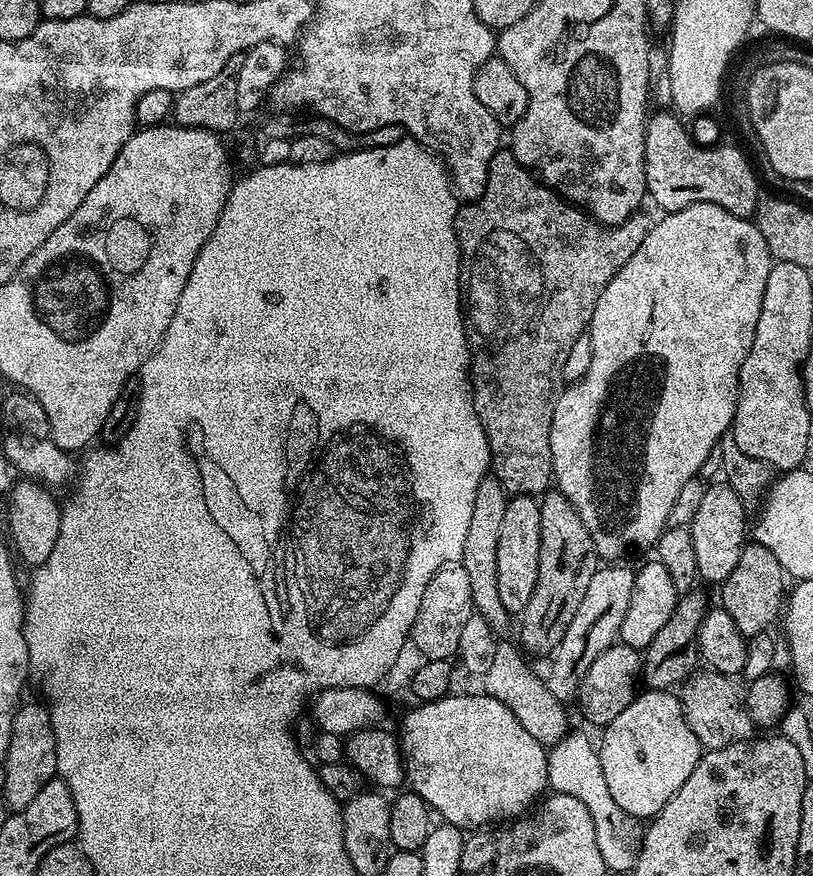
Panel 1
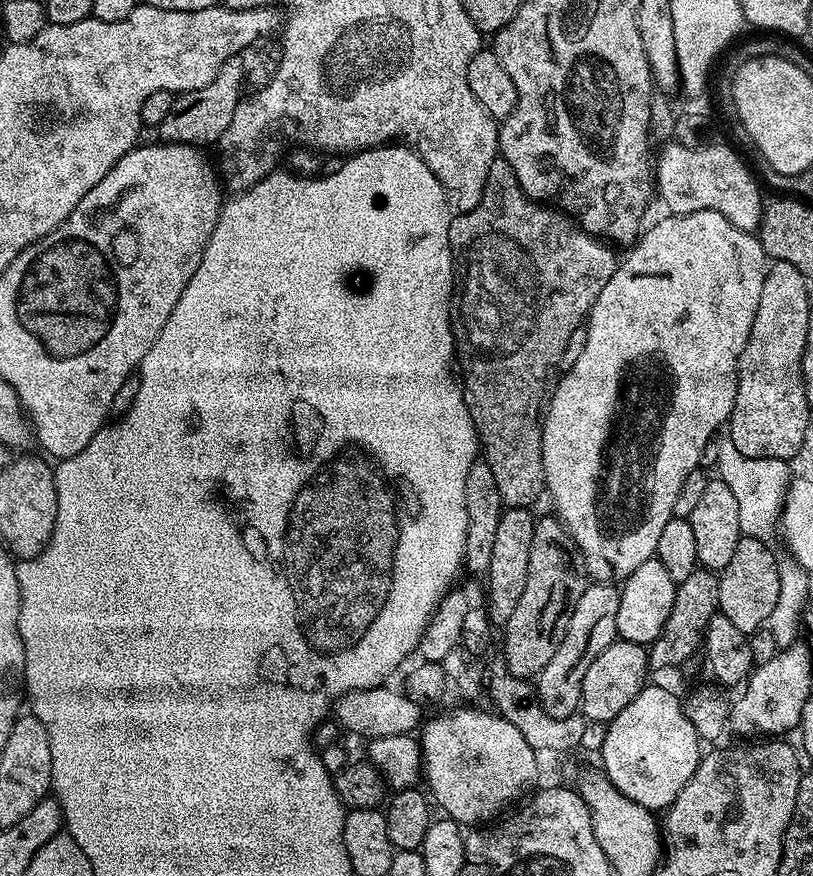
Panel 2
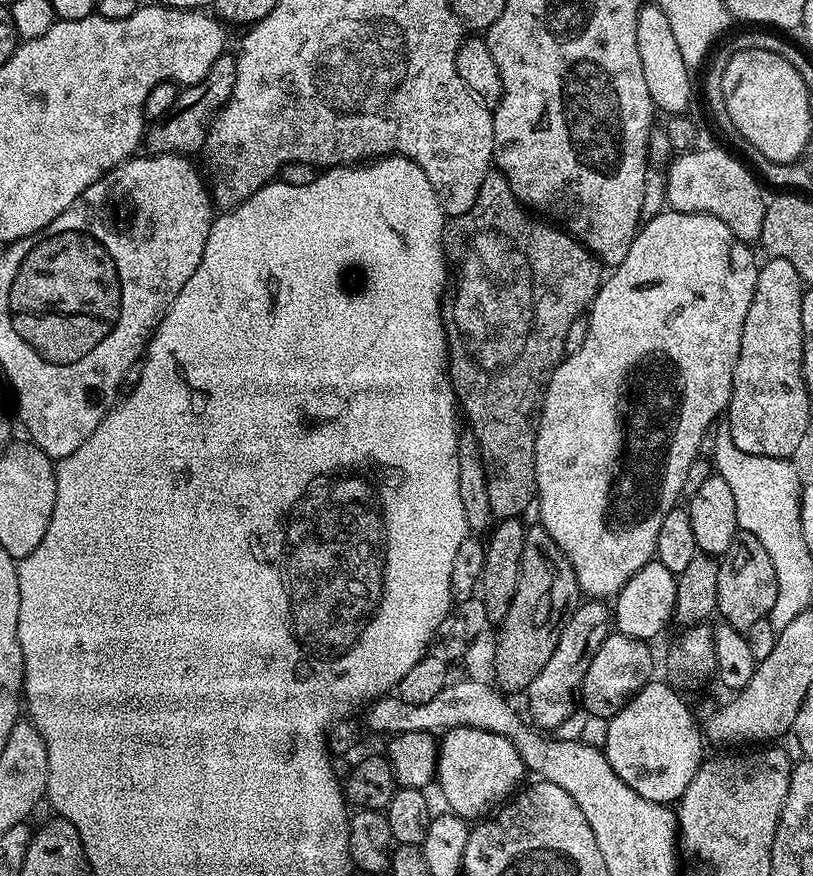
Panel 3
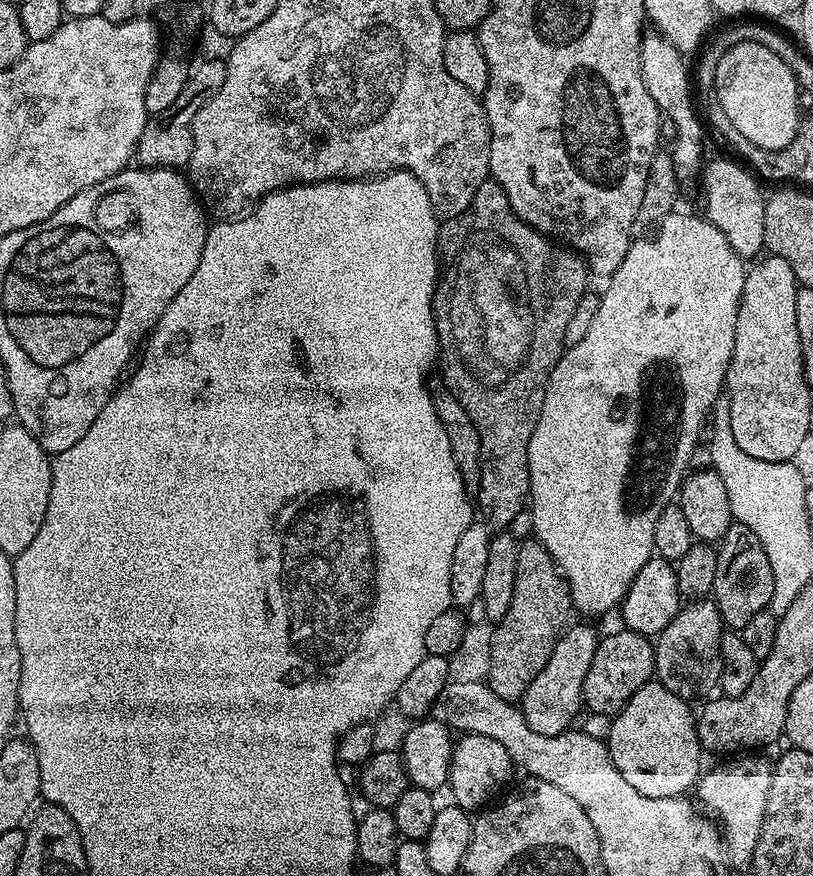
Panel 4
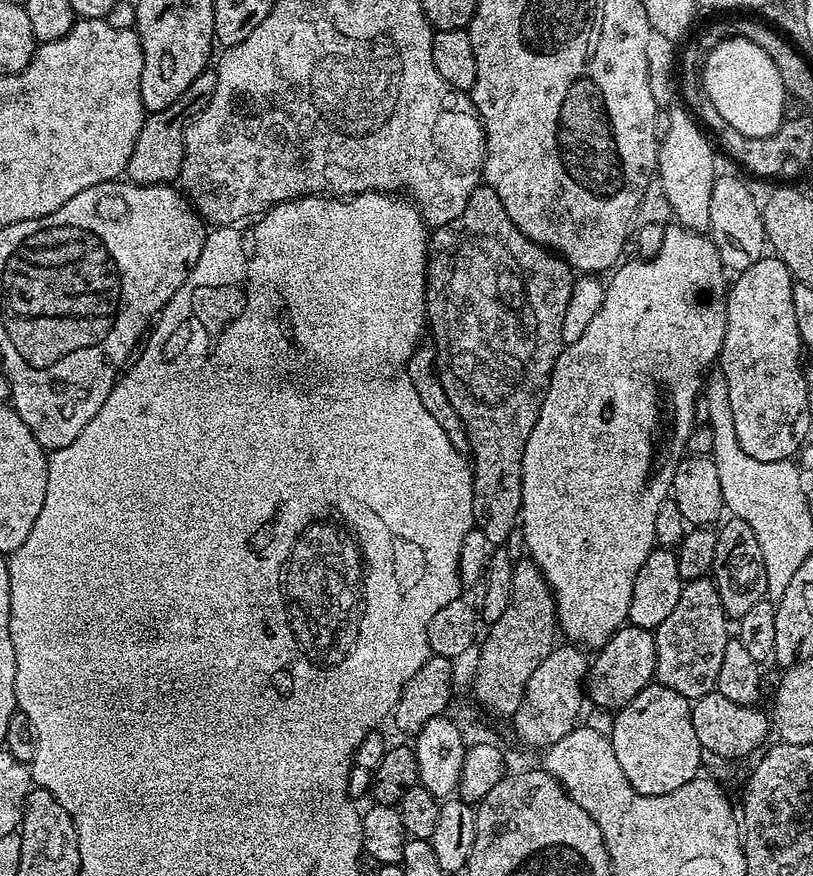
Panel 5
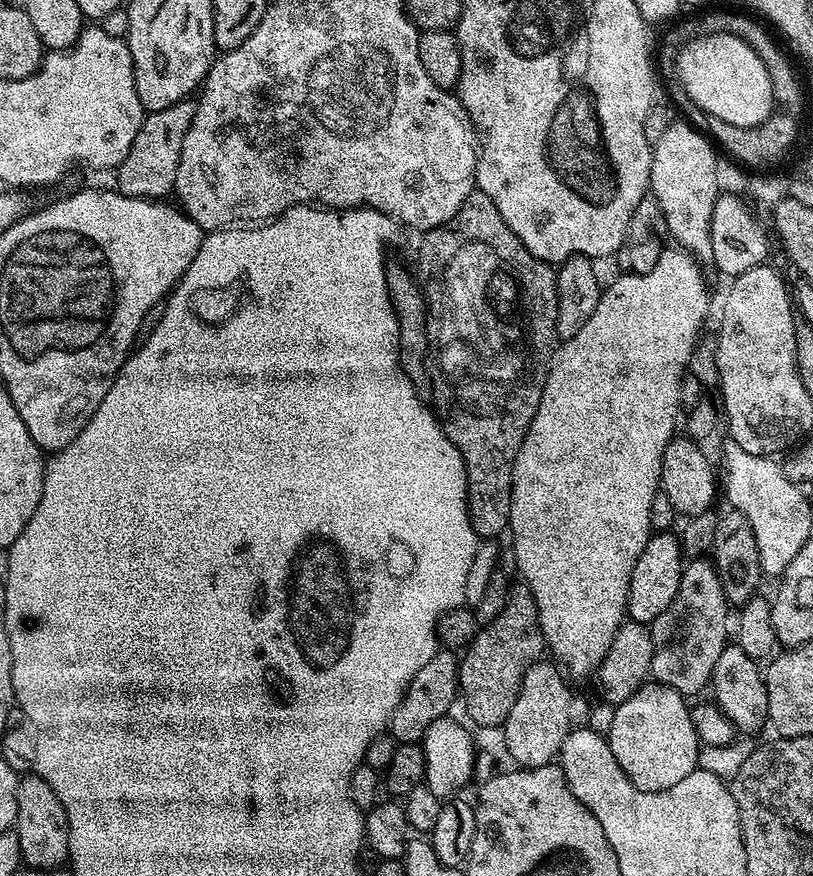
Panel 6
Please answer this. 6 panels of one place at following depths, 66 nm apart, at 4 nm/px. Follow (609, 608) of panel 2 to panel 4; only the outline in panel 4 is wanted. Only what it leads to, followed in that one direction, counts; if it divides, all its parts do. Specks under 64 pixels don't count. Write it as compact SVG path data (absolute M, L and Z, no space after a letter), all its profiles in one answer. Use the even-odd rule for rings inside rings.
M573 623L556 641L546 666L538 670L534 682L530 682L526 690L524 699L519 701L518 707L523 712L530 730L535 730L538 734L557 736L569 731L573 727L572 719L582 712L584 679L586 670L590 670L590 662L594 662L598 635L596 636L595 630L588 625L591 623L580 623L584 624Z

